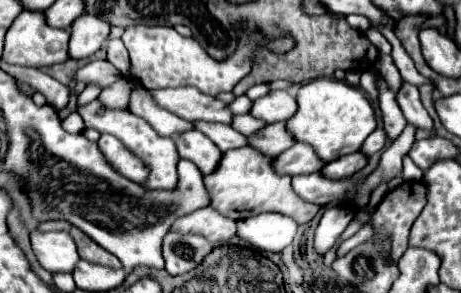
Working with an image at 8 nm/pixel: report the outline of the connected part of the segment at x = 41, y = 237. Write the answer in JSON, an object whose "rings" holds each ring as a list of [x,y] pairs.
{"rings":[[[38,232],[30,234],[32,250],[42,268],[52,274],[72,272],[76,262],[80,260],[76,252],[76,244],[68,232]]]}

